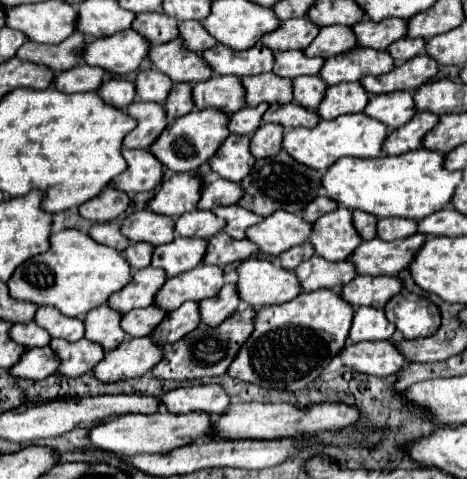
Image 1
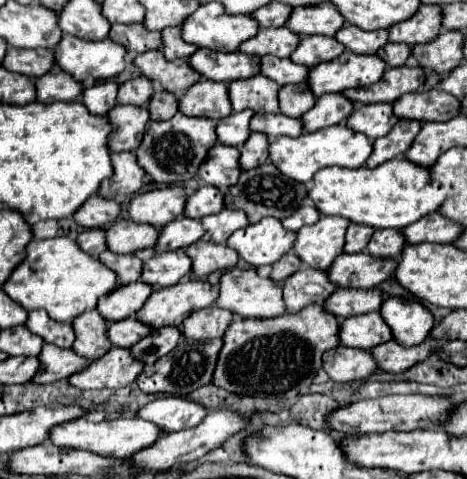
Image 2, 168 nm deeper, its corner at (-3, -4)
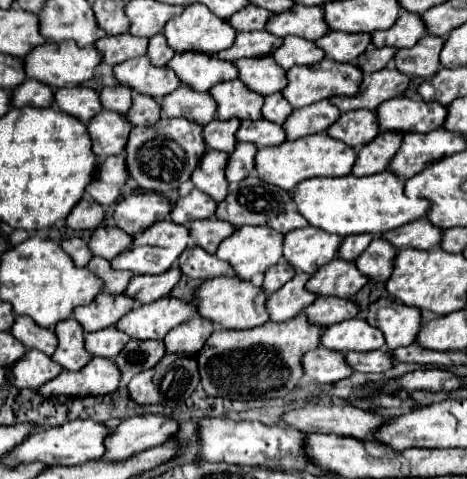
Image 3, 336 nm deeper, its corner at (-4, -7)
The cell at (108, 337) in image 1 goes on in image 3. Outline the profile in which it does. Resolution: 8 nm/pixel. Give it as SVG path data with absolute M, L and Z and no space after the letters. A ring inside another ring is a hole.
M68 317L56 325L54 333L58 337L58 347L52 361L68 371L80 371L92 359L84 349L84 329L80 329L80 325Z

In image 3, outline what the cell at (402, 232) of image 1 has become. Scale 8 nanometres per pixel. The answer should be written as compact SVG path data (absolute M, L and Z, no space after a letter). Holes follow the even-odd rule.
M374 237L368 249L362 251L354 263L358 271L362 271L362 275L368 277L368 281L384 283L392 275L394 255L396 255L396 249L388 241Z

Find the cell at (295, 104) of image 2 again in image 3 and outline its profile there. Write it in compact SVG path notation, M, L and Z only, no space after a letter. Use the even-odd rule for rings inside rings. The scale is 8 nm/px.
M282 93L268 95L268 97L266 97L264 107L262 107L262 117L264 117L264 119L282 125L282 123L286 121L288 113L292 113L292 107L290 107L290 103L282 97Z

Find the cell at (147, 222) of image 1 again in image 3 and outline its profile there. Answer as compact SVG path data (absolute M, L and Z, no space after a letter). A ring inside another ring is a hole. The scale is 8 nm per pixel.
M100 225L98 229L92 231L88 247L92 247L92 255L112 259L118 253L122 253L126 247L130 247L130 243L132 243L132 237L120 231L118 227Z

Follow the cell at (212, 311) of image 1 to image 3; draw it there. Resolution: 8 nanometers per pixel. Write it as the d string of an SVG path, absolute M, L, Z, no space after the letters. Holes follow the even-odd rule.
M194 317L180 327L174 327L166 337L166 353L180 353L180 355L196 355L212 335L214 325L202 317Z

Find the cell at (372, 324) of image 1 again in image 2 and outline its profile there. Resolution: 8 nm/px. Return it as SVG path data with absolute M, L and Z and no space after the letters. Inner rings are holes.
M379 312L361 314L345 318L339 330L339 338L343 346L349 348L361 348L371 350L387 340L391 340L391 328L387 328L385 320L379 316Z

